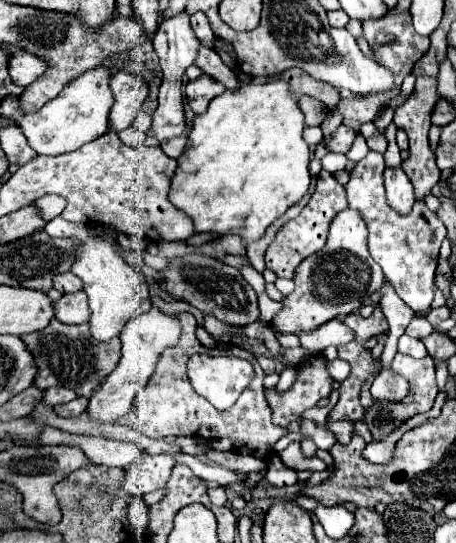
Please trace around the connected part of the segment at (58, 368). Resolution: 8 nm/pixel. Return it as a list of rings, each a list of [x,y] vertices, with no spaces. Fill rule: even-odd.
[[[55,318],[41,332],[25,334],[21,336],[21,340],[35,358],[37,374],[35,374],[33,384],[39,390],[47,390],[49,386],[67,386],[75,390],[77,396],[89,398],[93,394],[93,388],[97,388],[97,380],[101,380],[101,376],[107,376],[117,366],[117,360],[121,358],[121,344],[119,344],[121,340],[113,338],[105,344],[97,344],[89,336],[87,324],[67,326]]]

